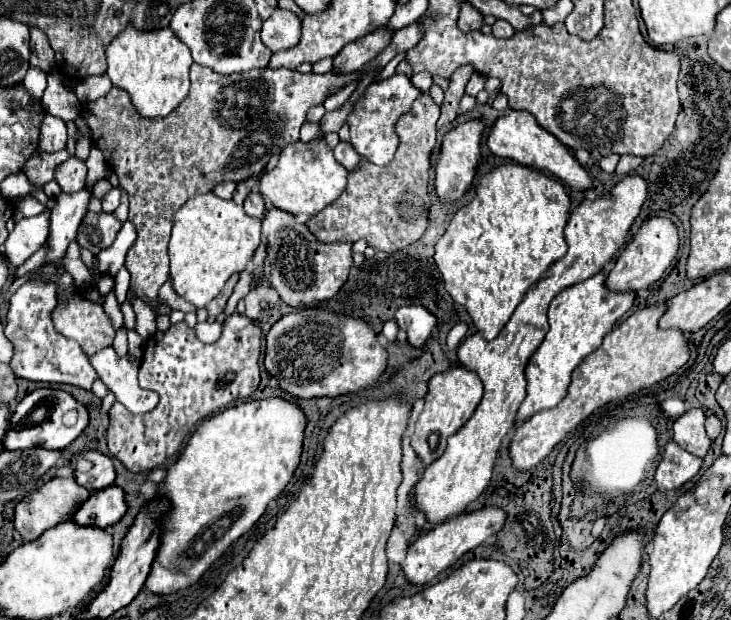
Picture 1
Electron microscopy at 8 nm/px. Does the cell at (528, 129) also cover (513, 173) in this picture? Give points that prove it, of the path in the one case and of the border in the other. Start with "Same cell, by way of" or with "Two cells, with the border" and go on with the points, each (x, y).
Two cells, with the border (510, 162), (542, 171), (555, 177), (555, 179), (561, 180), (566, 185), (567, 191), (571, 193)

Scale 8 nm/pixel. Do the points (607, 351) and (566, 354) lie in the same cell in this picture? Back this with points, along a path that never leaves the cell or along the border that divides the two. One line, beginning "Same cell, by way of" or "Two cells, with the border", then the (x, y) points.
Two cells, with the border (523, 421), (542, 410), (555, 408), (564, 400), (571, 382), (572, 372), (584, 361), (588, 354), (598, 349), (604, 336), (611, 332), (615, 326)

